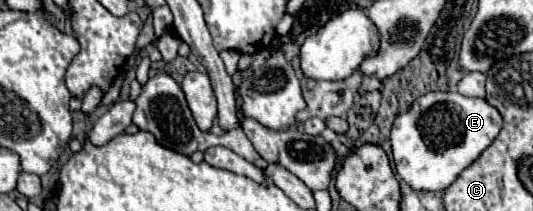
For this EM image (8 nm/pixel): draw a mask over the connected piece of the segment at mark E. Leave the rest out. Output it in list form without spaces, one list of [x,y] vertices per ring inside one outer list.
[[[456,91],[420,95],[406,113],[396,115],[390,145],[398,177],[416,191],[444,191],[472,165],[502,129],[500,113],[484,99],[464,97]]]

